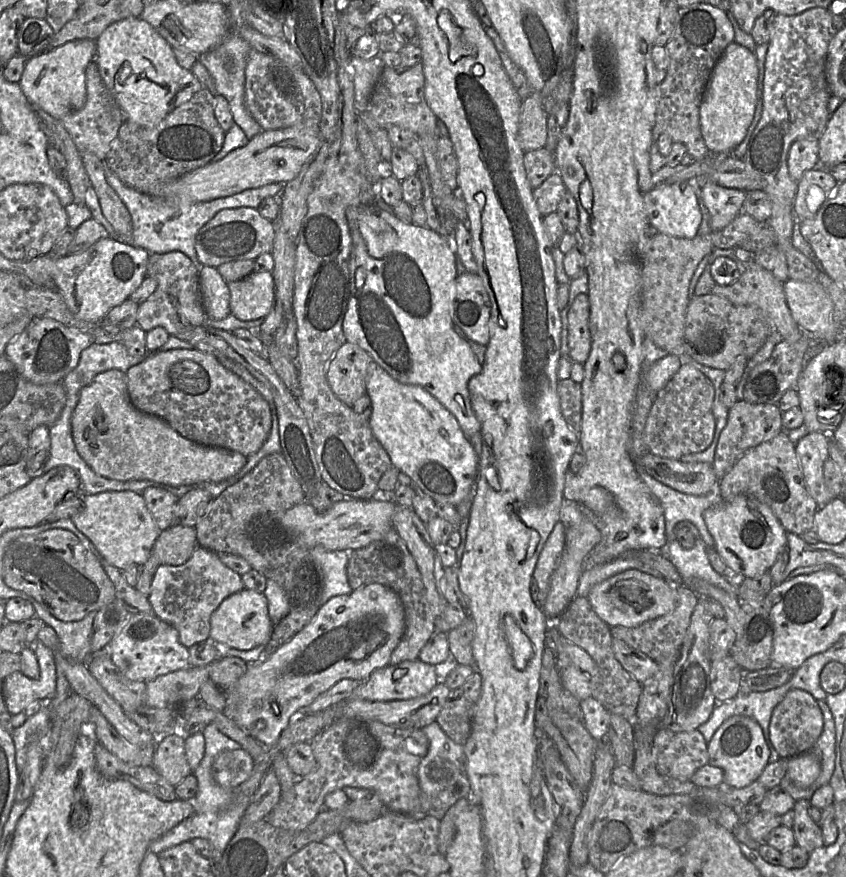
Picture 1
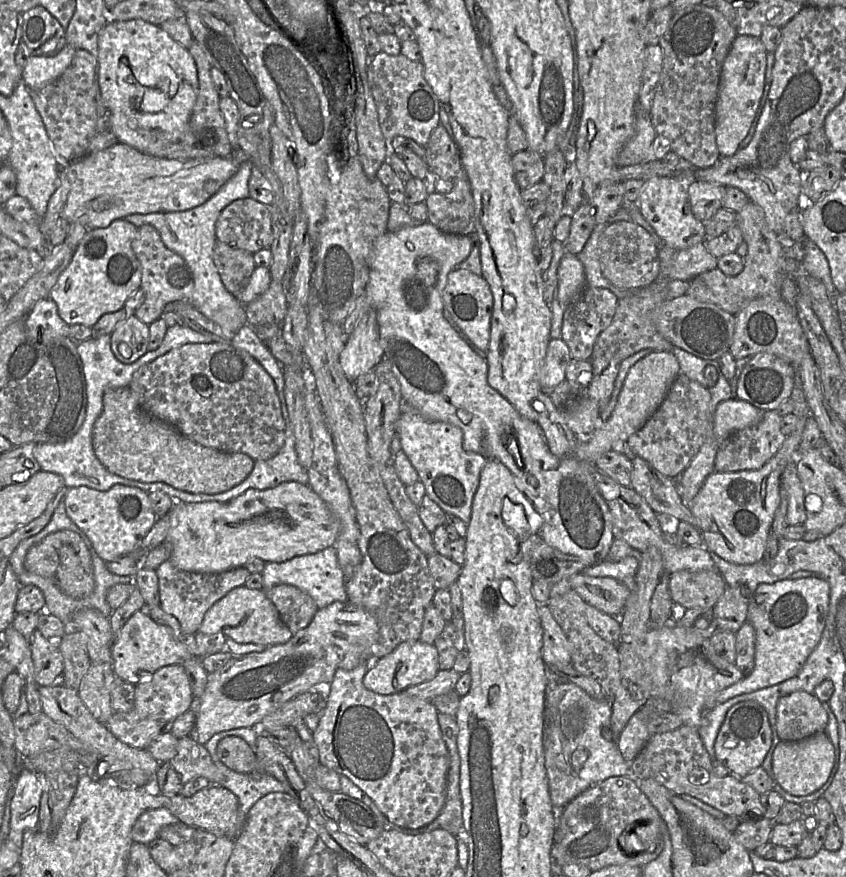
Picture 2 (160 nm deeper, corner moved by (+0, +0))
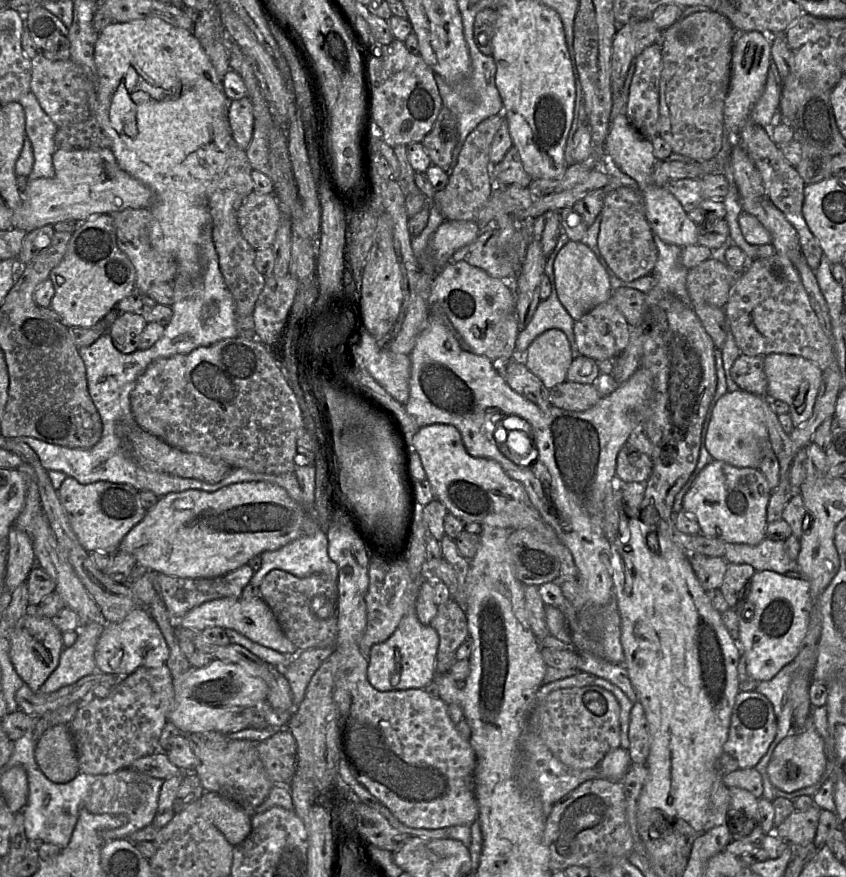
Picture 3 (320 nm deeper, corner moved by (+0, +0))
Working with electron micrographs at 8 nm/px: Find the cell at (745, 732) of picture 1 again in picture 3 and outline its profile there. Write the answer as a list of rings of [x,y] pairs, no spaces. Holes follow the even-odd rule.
[[[755,690],[741,691],[737,694],[732,708],[723,751],[737,760],[740,769],[754,768],[767,752],[776,731],[777,720],[771,702]]]

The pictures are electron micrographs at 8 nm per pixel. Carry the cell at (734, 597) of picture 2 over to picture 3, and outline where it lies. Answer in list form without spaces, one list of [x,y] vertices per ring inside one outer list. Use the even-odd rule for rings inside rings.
[[[727,564],[720,591],[730,609],[744,601],[755,569],[748,564]]]

